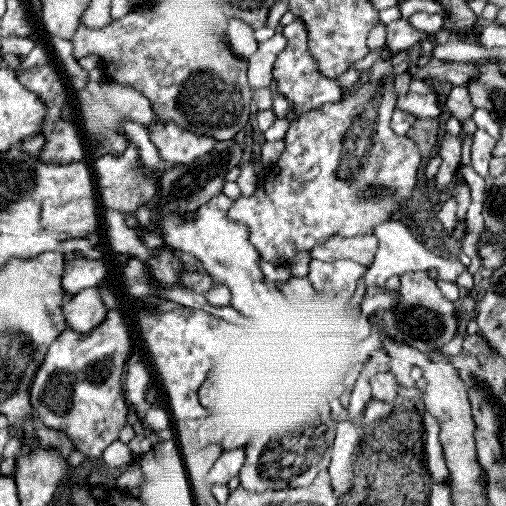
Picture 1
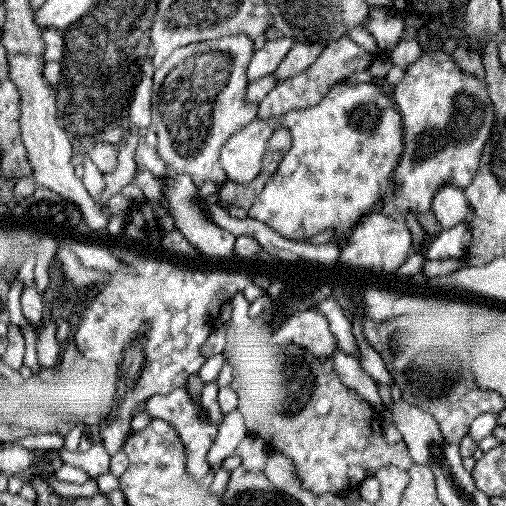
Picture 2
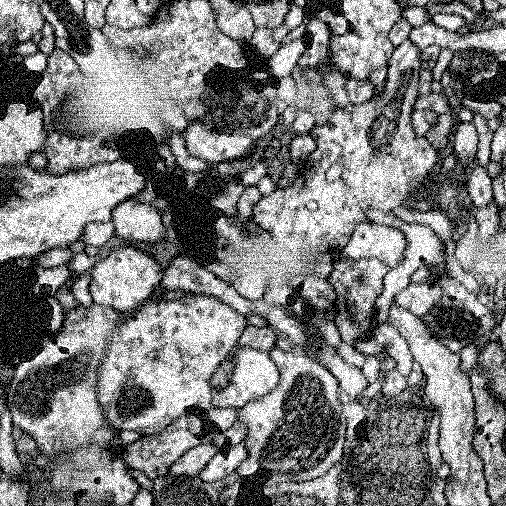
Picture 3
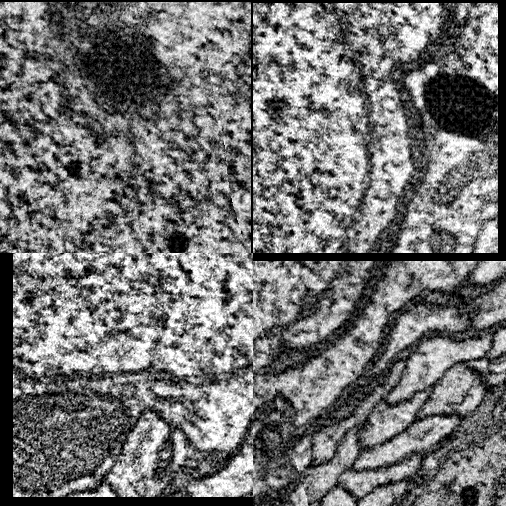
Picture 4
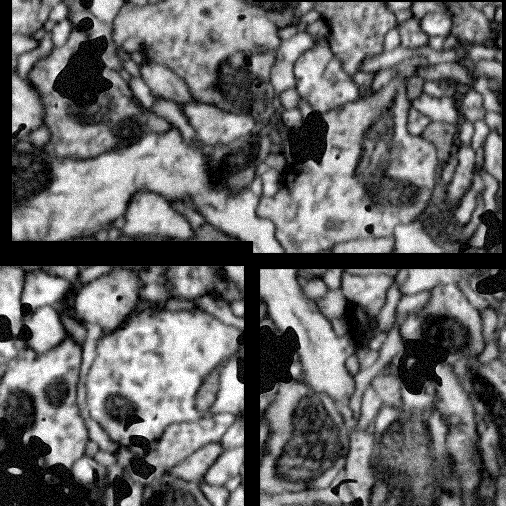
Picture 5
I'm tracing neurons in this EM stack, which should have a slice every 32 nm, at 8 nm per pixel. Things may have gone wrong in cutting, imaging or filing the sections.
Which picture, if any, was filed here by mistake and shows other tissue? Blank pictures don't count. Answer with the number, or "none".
4

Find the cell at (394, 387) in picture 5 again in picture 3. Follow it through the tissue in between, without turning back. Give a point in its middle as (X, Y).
(394, 383)

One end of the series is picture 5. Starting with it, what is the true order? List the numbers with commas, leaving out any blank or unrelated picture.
5, 1, 2, 3

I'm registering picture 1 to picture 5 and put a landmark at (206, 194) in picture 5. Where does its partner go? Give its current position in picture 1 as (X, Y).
(162, 212)

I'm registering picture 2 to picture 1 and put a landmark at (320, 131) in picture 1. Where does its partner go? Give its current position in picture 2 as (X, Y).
(168, 368)

